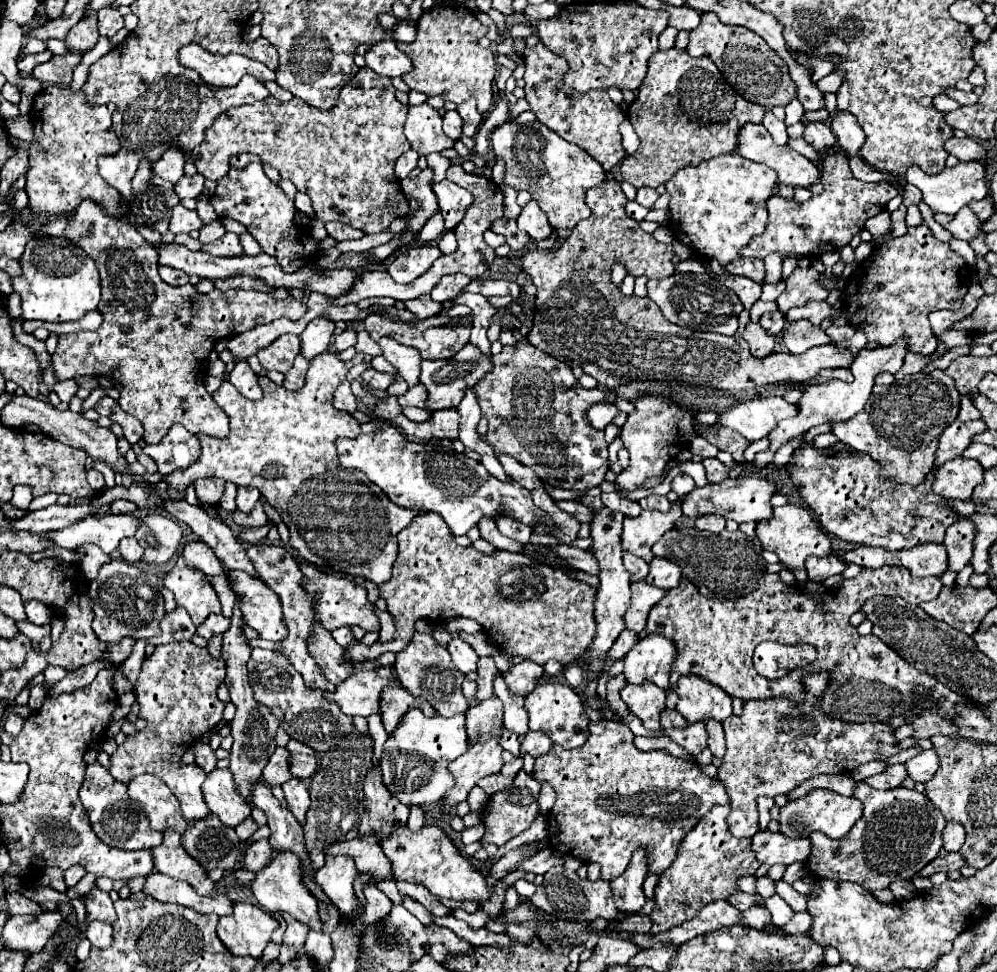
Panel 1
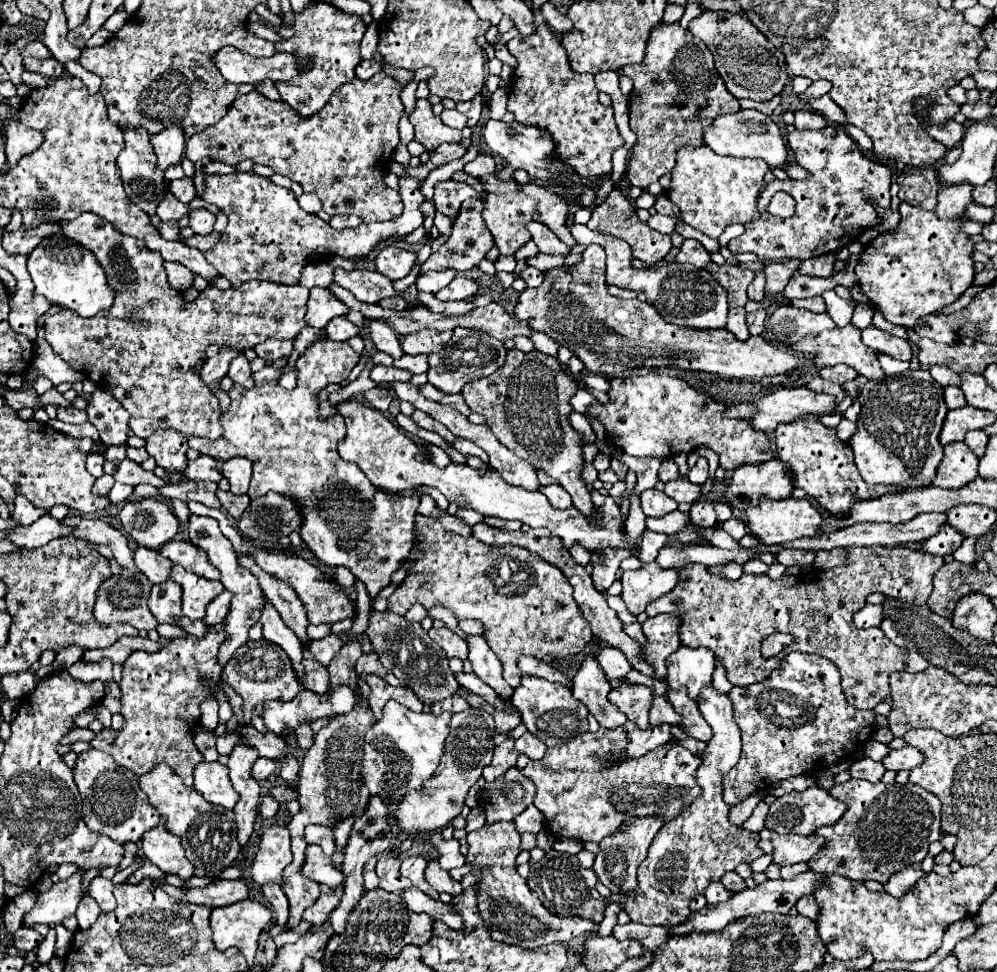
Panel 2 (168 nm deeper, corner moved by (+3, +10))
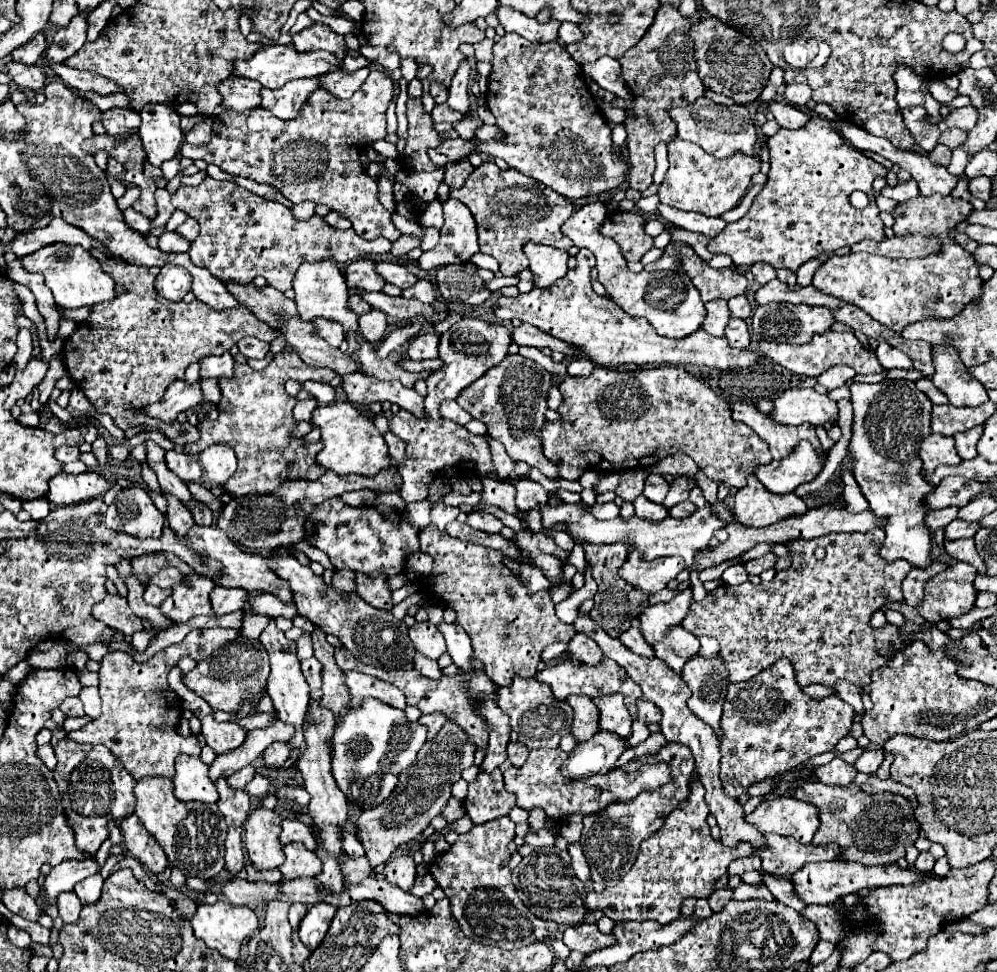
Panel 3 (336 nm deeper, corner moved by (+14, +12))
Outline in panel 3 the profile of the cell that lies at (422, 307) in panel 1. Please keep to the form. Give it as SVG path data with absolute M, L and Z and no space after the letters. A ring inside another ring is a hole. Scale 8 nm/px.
M351 295L349 297L349 305L351 305L351 309L357 313L357 315L365 315L365 313L369 313L373 307L371 305L367 305L359 295Z

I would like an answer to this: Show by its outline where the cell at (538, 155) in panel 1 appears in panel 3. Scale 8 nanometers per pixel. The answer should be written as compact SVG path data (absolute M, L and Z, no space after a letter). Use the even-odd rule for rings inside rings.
M483 125L483 127L479 127L477 131L475 131L475 139L477 141L481 141L481 143L487 143L487 141L501 141L503 139L503 135L501 135L501 131L493 125Z

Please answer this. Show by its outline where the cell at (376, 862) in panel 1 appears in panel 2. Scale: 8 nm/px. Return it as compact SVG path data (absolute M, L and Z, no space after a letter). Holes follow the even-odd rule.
M308 825L308 829L304 831L304 841L320 845L326 855L332 855L336 849L332 845L332 831L330 827L324 827L324 825Z

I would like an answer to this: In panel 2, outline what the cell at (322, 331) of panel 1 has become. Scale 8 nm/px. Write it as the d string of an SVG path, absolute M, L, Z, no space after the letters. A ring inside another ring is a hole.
M314 287L310 289L310 301L308 301L308 313L306 313L306 323L316 329L324 329L330 319L338 315L346 315L350 309L338 301L330 289L326 287Z

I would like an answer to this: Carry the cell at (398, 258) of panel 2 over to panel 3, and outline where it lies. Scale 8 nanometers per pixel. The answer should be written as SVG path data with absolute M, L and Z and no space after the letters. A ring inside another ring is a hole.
M357 259L349 267L345 267L349 289L361 287L365 291L381 291L387 281L381 279L381 275L377 275L375 265L377 265L375 259Z

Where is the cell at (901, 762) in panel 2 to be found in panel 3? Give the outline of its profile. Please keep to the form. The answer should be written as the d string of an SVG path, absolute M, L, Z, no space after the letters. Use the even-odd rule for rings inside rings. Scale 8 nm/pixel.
M873 749L873 751L865 751L857 761L855 761L855 765L857 765L857 769L861 771L861 773L875 773L877 769L879 769L879 765L883 763L883 749Z

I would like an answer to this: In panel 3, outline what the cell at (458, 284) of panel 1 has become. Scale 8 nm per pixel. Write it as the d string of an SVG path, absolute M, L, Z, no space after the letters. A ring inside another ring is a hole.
M381 261L381 263L377 263L377 273L383 279L387 279L387 283L397 285L399 289L413 287L413 283L419 281L411 271L407 271L403 265L393 263L393 261Z

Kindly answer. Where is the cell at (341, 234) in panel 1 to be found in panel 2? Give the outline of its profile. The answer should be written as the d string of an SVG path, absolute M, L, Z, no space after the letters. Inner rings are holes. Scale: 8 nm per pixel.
M334 215L332 219L330 219L330 225L334 227L334 229L344 229L344 227L356 227L356 225L360 225L362 221L360 221L360 217L356 217L356 215Z

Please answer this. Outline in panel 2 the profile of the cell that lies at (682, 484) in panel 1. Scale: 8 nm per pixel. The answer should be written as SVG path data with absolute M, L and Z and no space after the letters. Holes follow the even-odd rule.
M668 457L668 459L664 459L662 461L662 465L660 465L660 469L658 469L658 479L660 481L672 481L672 479L678 479L680 475L678 475L678 465Z

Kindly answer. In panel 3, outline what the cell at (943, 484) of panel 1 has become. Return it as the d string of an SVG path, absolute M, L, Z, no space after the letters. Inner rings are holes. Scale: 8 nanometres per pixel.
M931 433L929 439L923 439L919 457L923 459L923 473L933 475L937 465L957 465L963 461L957 455L953 437L941 437L937 433Z

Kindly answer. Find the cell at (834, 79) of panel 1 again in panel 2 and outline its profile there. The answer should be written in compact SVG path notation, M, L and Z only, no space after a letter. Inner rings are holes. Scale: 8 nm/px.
M820 79L820 81L814 81L814 83L802 93L802 97L804 97L804 101L806 101L806 99L816 99L816 97L826 95L830 89L832 89L832 83Z

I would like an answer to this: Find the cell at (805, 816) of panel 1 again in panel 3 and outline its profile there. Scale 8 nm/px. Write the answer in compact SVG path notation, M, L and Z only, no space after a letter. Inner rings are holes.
M787 795L775 801L761 801L753 813L745 815L745 821L761 833L795 837L799 843L811 843L819 827L817 807Z

